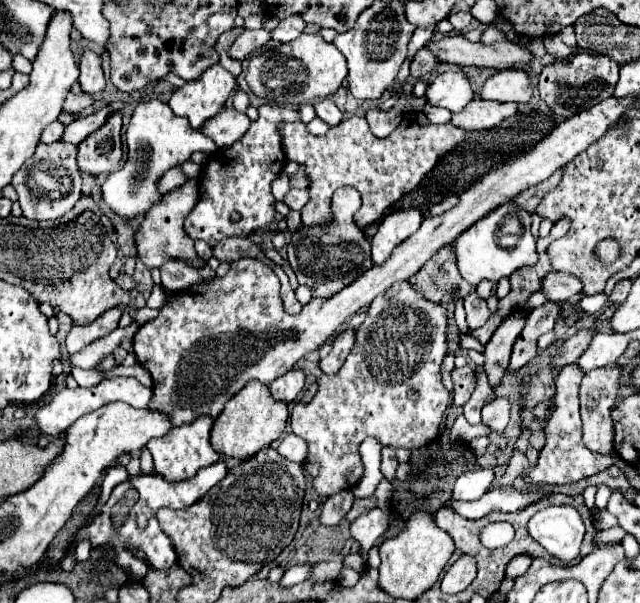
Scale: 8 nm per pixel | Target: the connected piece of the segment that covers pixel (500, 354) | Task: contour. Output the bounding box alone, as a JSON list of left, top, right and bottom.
[484,312,526,388]

